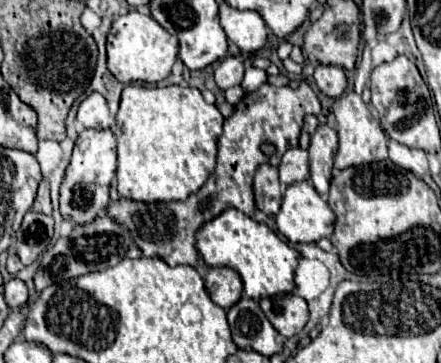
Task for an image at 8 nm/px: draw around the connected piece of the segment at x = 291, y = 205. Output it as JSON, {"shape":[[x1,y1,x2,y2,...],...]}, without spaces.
{"shape":[[297,182,287,186,283,204,279,214,275,216,279,232,289,240,289,242,299,242,299,244,309,244,309,242,319,242,321,238,329,238,335,228,335,214,329,208,327,200,317,194,317,190,309,182]]}

